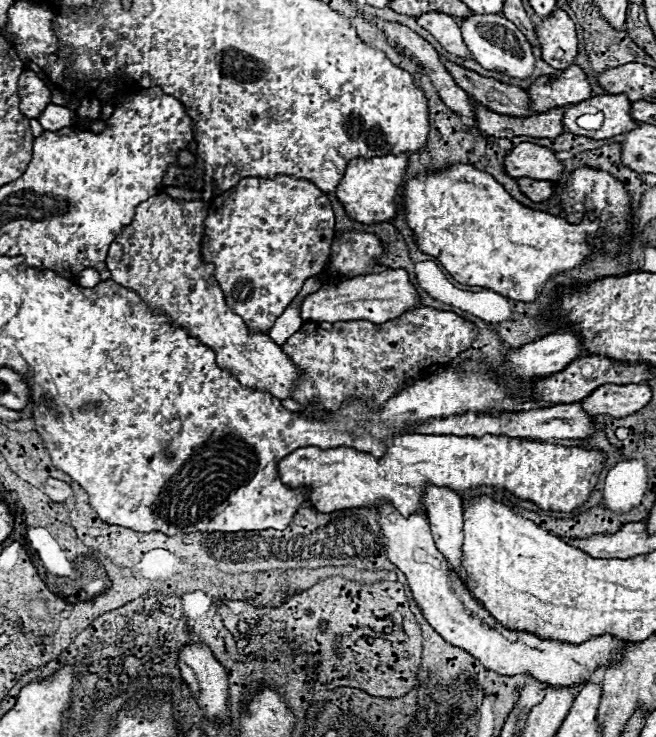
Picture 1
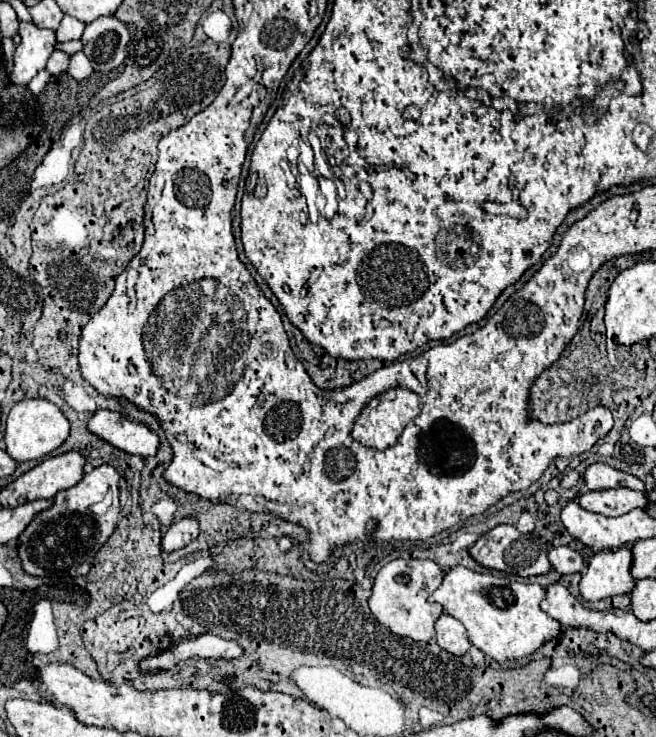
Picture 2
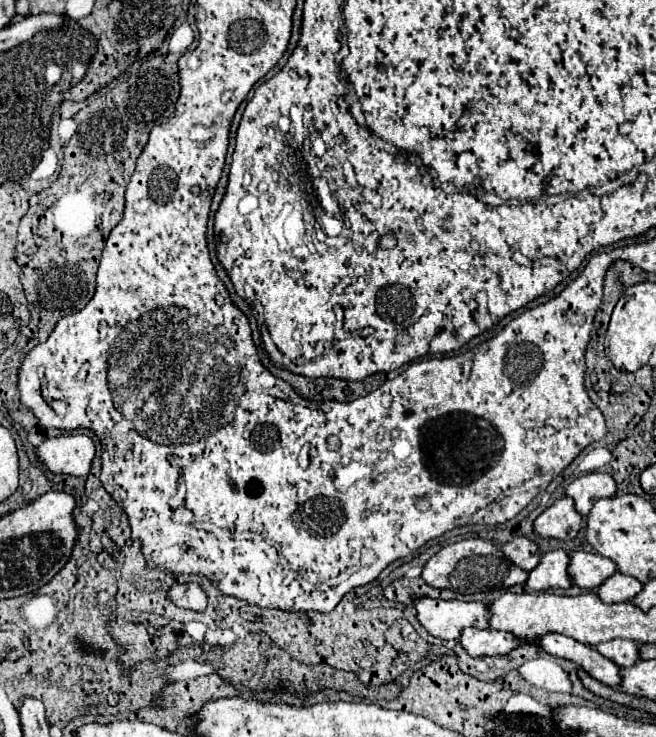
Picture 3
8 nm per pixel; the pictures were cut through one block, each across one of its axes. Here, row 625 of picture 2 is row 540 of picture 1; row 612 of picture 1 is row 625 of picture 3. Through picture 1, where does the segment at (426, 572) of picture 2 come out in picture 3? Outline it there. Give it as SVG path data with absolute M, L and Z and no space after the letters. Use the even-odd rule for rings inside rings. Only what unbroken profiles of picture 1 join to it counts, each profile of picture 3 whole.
M418 598L414 602L420 624L436 638L458 640L462 630L468 626L488 628L492 618L490 610L482 602L460 602L460 600L432 600Z

